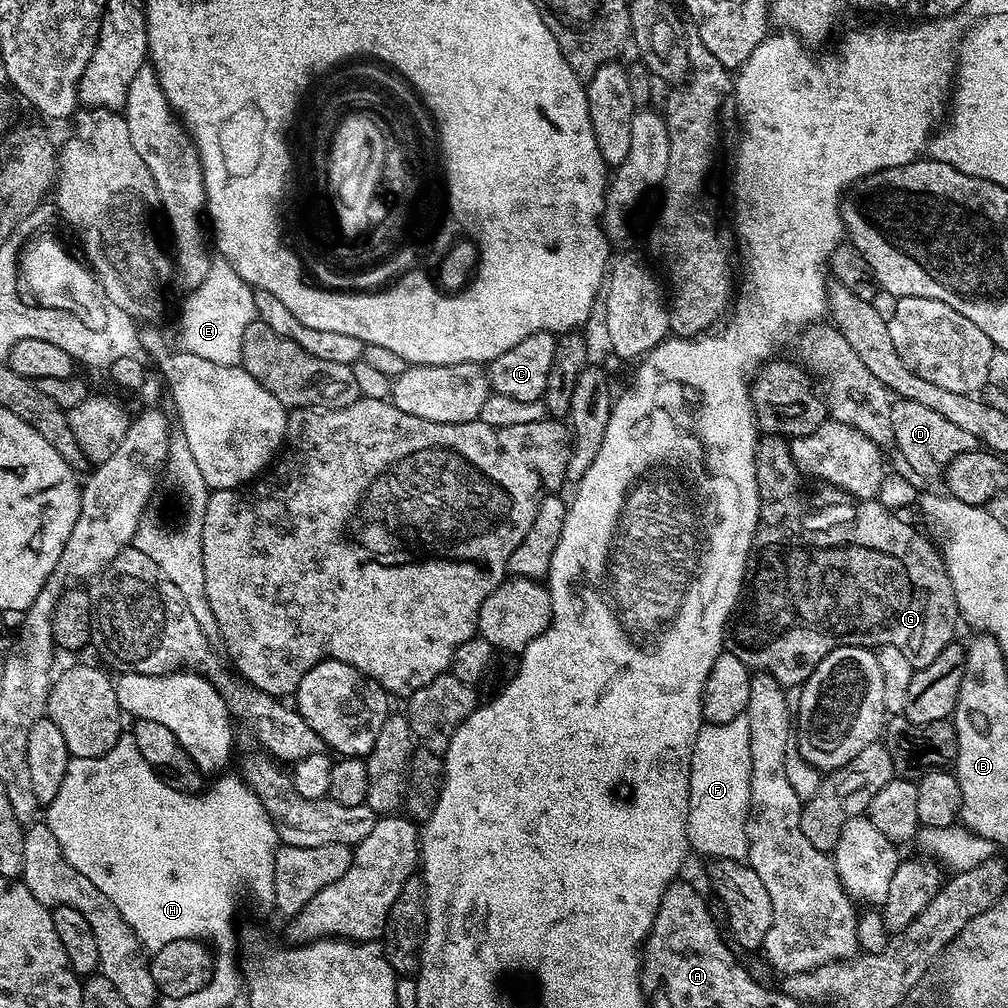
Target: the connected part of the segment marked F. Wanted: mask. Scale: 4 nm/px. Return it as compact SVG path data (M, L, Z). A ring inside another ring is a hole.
M747 715L721 724L705 723L696 735L690 766L690 798L688 799L688 843L693 853L701 852L712 860L747 861L748 806L750 794L750 726Z

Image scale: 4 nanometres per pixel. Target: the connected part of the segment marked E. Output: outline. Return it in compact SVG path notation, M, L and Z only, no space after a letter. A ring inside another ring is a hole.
M216 258L210 270L206 270L206 278L202 278L200 285L188 296L180 312L182 328L179 347L207 361L218 362L219 365L239 365L242 358L242 334L246 334L246 326L257 319L252 285L243 280L238 270L230 267L227 260Z

